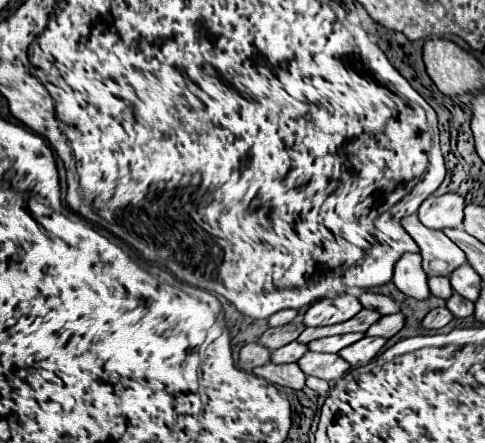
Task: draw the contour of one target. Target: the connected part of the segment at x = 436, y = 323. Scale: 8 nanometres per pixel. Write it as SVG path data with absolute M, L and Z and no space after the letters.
M439 307L439 309L431 309L425 319L423 319L423 327L425 329L441 329L445 327L449 321L453 319L451 311L447 307Z

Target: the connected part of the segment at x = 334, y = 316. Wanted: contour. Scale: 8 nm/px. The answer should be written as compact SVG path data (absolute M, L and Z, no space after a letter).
M345 293L335 299L321 299L313 303L303 315L303 325L305 327L335 325L335 323L349 321L359 311L361 311L361 303L357 303L357 297Z

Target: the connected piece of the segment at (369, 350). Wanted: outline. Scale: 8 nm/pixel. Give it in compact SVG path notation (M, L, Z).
M363 337L361 341L349 347L343 347L337 355L345 359L351 367L361 367L361 365L367 365L381 351L383 345L385 345L385 339L381 337Z

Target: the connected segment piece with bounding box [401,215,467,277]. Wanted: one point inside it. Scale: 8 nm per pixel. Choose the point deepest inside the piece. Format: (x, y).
(441, 256)

